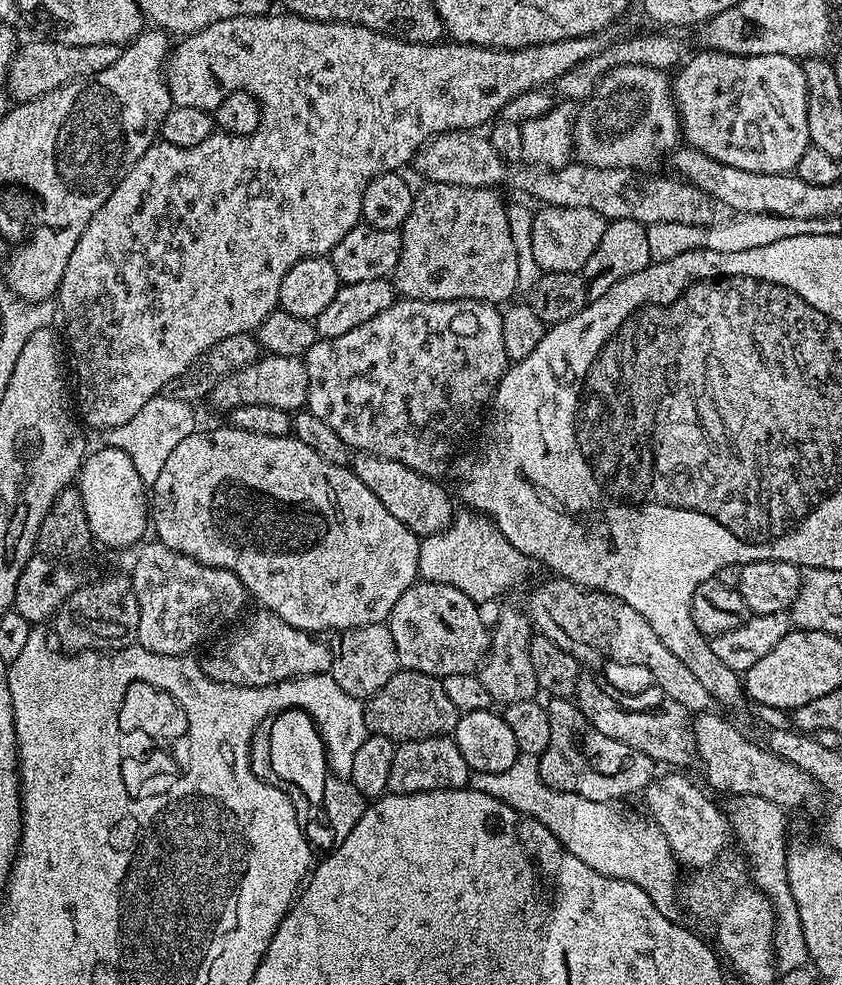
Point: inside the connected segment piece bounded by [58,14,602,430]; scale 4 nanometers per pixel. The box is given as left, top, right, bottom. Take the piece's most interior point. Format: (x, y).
(191, 247)

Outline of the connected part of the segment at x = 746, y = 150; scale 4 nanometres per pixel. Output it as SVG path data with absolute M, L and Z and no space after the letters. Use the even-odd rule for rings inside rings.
M700 50L700 53L688 65L686 64L675 73L677 76L674 76L674 95L676 97L676 107L680 110L682 136L691 147L698 149L698 151L710 158L718 158L718 162L726 162L726 166L734 166L738 170L750 170L754 174L791 173L798 168L800 159L806 154L812 142L810 138L810 125L806 122L808 102L806 96L806 74L804 73L804 65L799 59L791 56L783 56L782 54L735 56L734 54L726 54L725 52Z

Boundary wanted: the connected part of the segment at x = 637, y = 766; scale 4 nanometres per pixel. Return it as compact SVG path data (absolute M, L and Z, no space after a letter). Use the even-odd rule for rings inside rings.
M552 698L547 701L550 718L550 746L538 757L542 782L554 790L562 790L566 794L578 794L582 798L590 798L594 802L617 802L623 796L643 793L644 789L656 779L658 765L642 750L634 750L623 742L614 742L614 738L606 738L599 730L594 730L584 715L576 709L575 703L568 698Z

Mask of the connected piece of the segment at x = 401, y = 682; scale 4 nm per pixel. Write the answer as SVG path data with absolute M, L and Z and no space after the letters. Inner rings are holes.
M407 670L396 671L392 680L386 682L378 694L363 701L363 705L369 733L385 736L393 742L452 736L462 715L446 695L443 679Z

